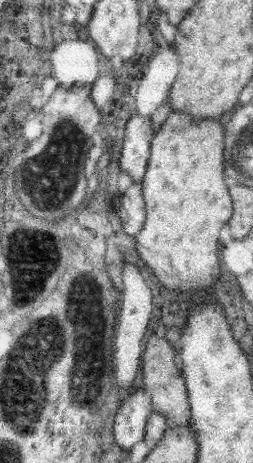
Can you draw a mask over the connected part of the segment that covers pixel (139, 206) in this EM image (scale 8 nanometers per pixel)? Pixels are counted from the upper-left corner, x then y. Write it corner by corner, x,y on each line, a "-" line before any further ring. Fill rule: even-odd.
133,183
121,197
122,228
129,237
136,236
143,229
146,220
145,206
142,185

